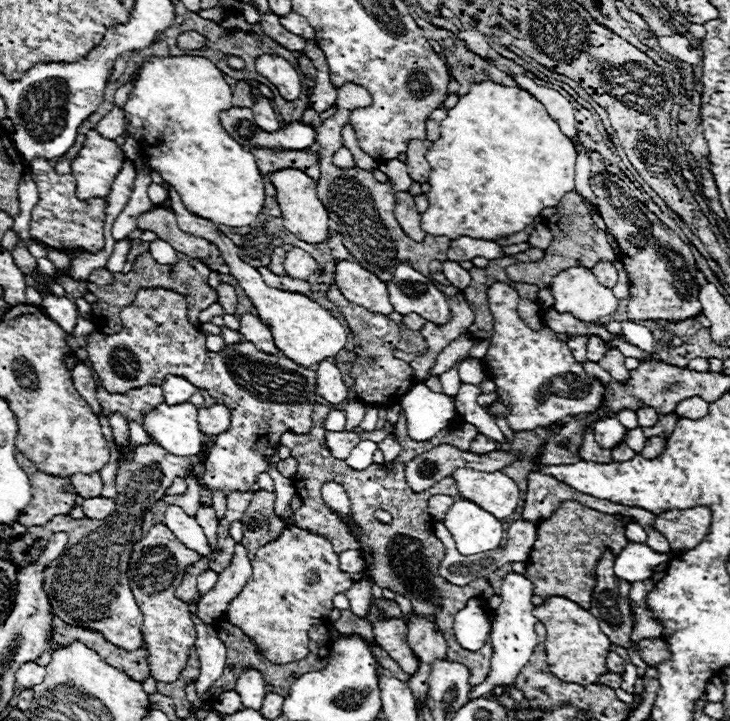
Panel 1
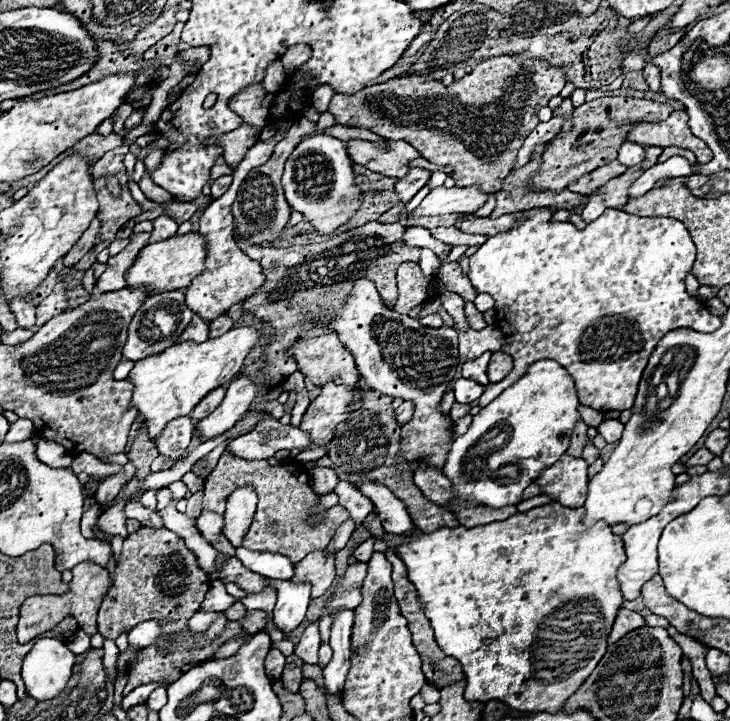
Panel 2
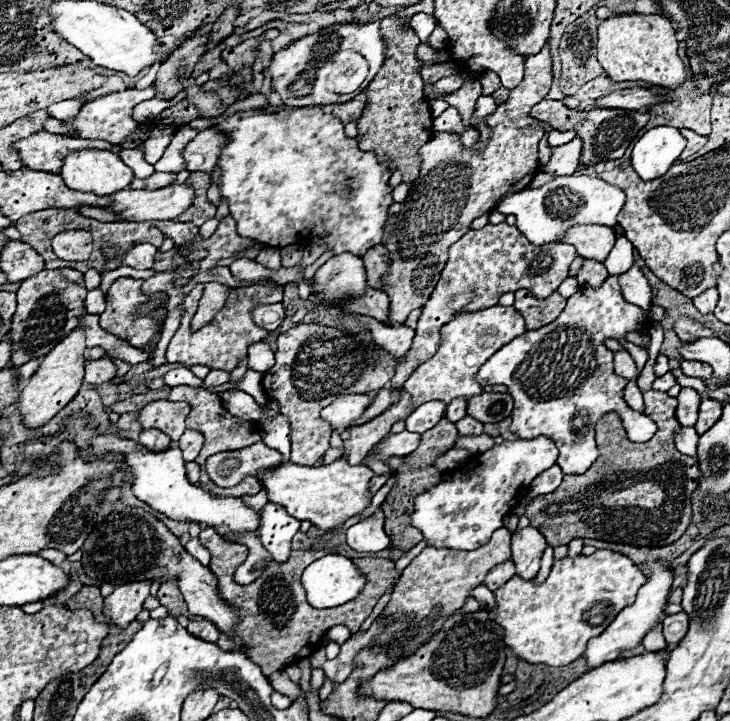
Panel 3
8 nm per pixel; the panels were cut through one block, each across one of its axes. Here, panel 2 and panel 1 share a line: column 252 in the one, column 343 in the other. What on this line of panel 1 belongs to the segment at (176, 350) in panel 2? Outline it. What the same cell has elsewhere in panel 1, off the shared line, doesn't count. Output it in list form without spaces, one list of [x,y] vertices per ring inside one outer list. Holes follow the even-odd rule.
[[[168,188],[168,196],[170,196],[172,210],[176,214],[180,230],[184,230],[188,234],[194,234],[194,236],[202,236],[202,238],[206,238],[206,240],[210,240],[212,244],[218,246],[218,250],[222,252],[222,258],[230,266],[230,274],[238,280],[238,284],[242,286],[242,290],[246,292],[246,296],[252,300],[254,308],[258,310],[258,318],[264,320],[264,324],[268,324],[268,328],[270,328],[270,332],[274,336],[274,344],[276,344],[276,348],[280,348],[284,352],[284,356],[288,356],[296,364],[304,364],[306,368],[312,368],[320,360],[334,358],[344,348],[344,344],[348,340],[348,332],[346,332],[346,328],[326,308],[322,308],[312,298],[308,298],[308,296],[304,296],[300,292],[286,292],[286,290],[270,288],[262,280],[262,276],[258,274],[258,270],[252,268],[250,264],[246,264],[238,256],[238,246],[224,232],[218,230],[218,224],[190,214],[184,208],[180,196],[172,188]]]

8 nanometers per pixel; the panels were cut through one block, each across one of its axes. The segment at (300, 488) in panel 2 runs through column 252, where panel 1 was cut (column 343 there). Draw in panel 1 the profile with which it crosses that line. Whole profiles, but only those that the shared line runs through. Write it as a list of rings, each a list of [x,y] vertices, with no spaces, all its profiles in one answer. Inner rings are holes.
[[[316,402],[314,410],[312,410],[313,427],[310,434],[294,434],[294,432],[284,432],[280,438],[280,444],[288,446],[292,450],[292,456],[298,460],[298,472],[292,478],[294,480],[294,488],[296,494],[300,494],[302,498],[302,506],[298,510],[292,512],[294,524],[298,528],[308,528],[312,532],[320,532],[324,536],[328,536],[334,544],[334,551],[342,552],[342,550],[360,550],[362,558],[366,560],[366,570],[368,576],[382,588],[388,588],[396,594],[406,596],[412,602],[412,612],[422,614],[422,616],[434,616],[436,620],[436,628],[444,634],[444,640],[448,644],[448,654],[446,660],[450,662],[460,662],[470,670],[470,684],[480,684],[484,682],[484,678],[490,672],[490,659],[492,656],[492,647],[490,640],[476,652],[468,652],[464,648],[460,648],[454,640],[454,616],[460,608],[464,608],[464,604],[468,602],[468,598],[480,598],[486,600],[488,596],[495,594],[494,589],[486,578],[474,580],[466,586],[454,586],[450,584],[446,578],[442,578],[438,574],[440,562],[446,554],[442,542],[434,536],[432,532],[432,524],[430,524],[430,514],[428,514],[428,500],[434,494],[452,494],[458,496],[458,488],[456,482],[452,478],[444,480],[442,484],[434,484],[434,488],[428,488],[424,492],[412,492],[406,476],[404,476],[404,464],[410,462],[416,454],[430,450],[432,446],[438,444],[452,444],[452,446],[470,446],[470,442],[476,438],[478,430],[468,424],[468,422],[458,422],[452,424],[448,428],[442,430],[442,436],[432,438],[426,444],[418,444],[408,436],[408,428],[406,428],[406,416],[400,412],[400,418],[394,426],[394,436],[402,446],[402,452],[396,460],[396,466],[392,474],[386,474],[386,470],[382,468],[382,464],[374,464],[366,470],[352,470],[346,466],[344,460],[338,460],[330,454],[326,442],[324,442],[324,420],[330,412],[330,408],[326,404]],[[326,482],[338,482],[346,494],[350,496],[350,508],[352,508],[352,522],[362,530],[360,540],[350,532],[348,524],[340,520],[340,516],[330,510],[324,500],[322,500],[322,486]],[[374,510],[386,510],[392,514],[392,522],[384,524],[378,520],[370,520],[370,516],[374,516]]]

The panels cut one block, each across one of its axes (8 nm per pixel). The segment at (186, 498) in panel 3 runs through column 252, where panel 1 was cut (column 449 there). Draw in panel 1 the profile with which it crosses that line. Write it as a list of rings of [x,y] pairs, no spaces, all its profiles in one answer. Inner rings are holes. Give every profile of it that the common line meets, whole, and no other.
[[[456,500],[444,516],[444,526],[462,554],[496,550],[502,546],[506,534],[500,520],[470,500]]]

